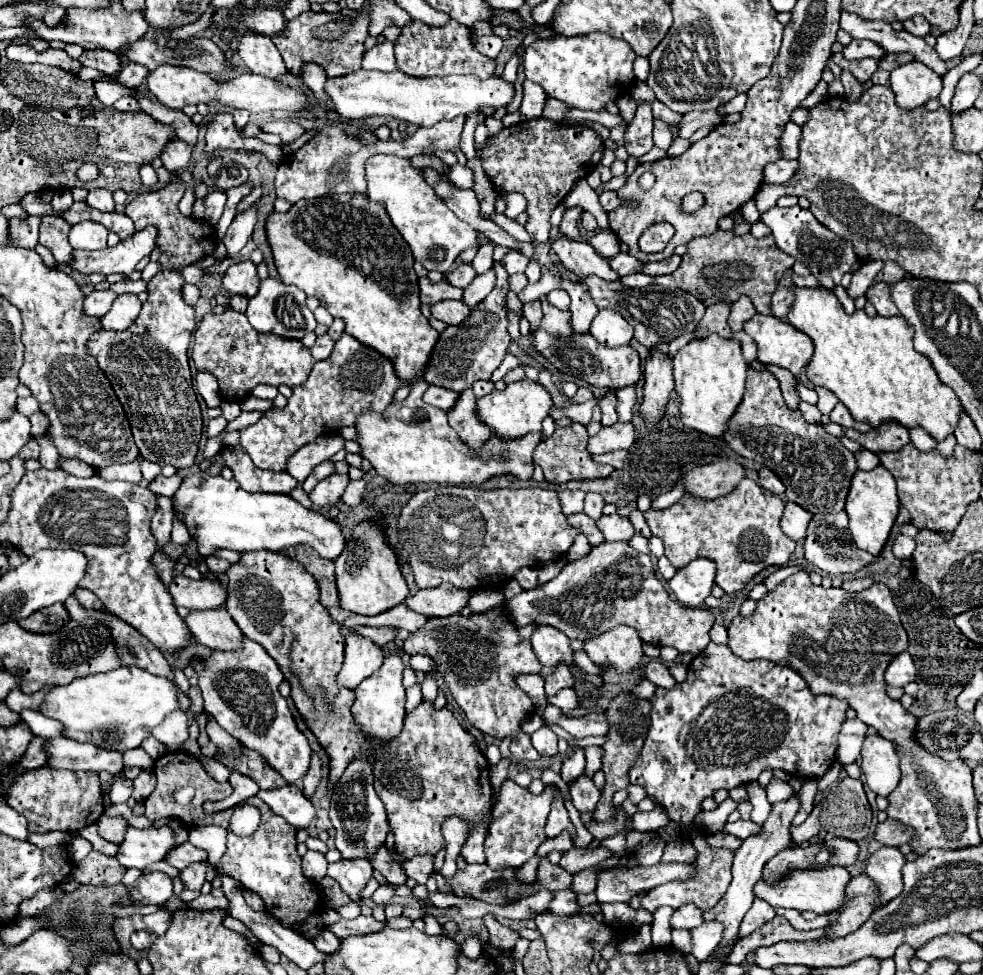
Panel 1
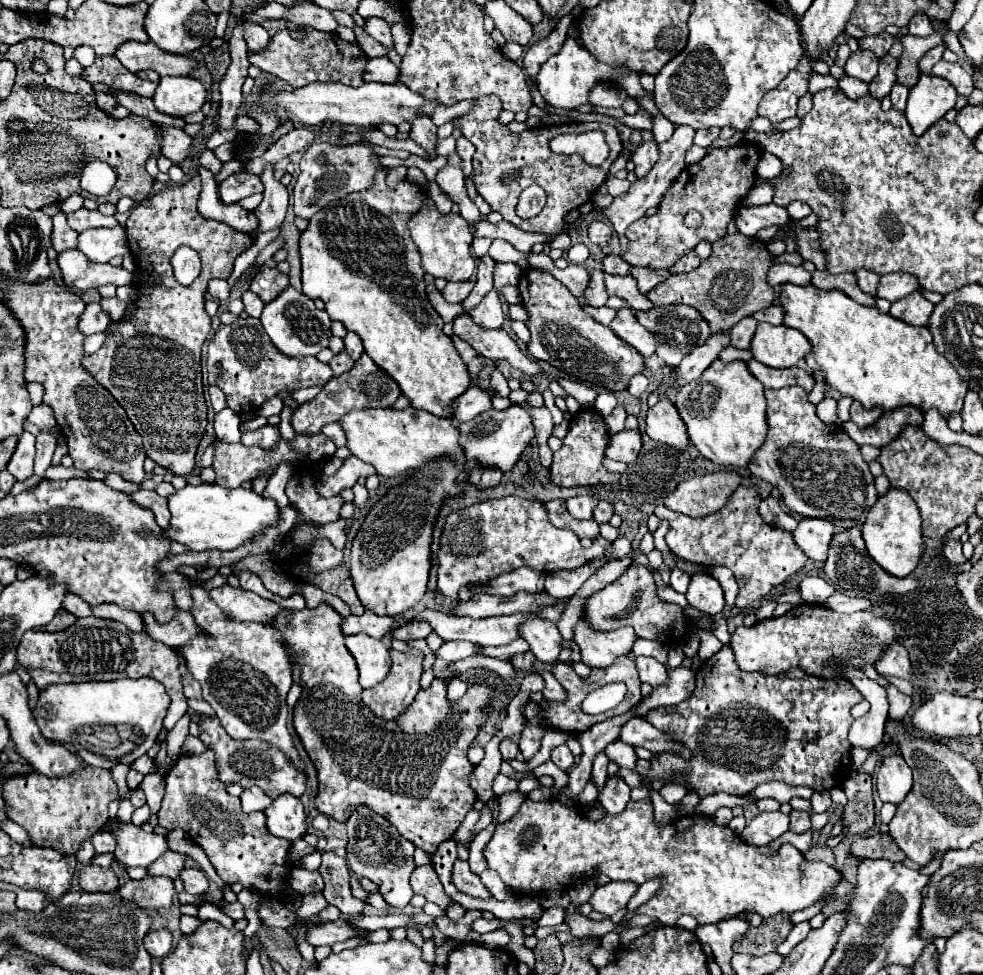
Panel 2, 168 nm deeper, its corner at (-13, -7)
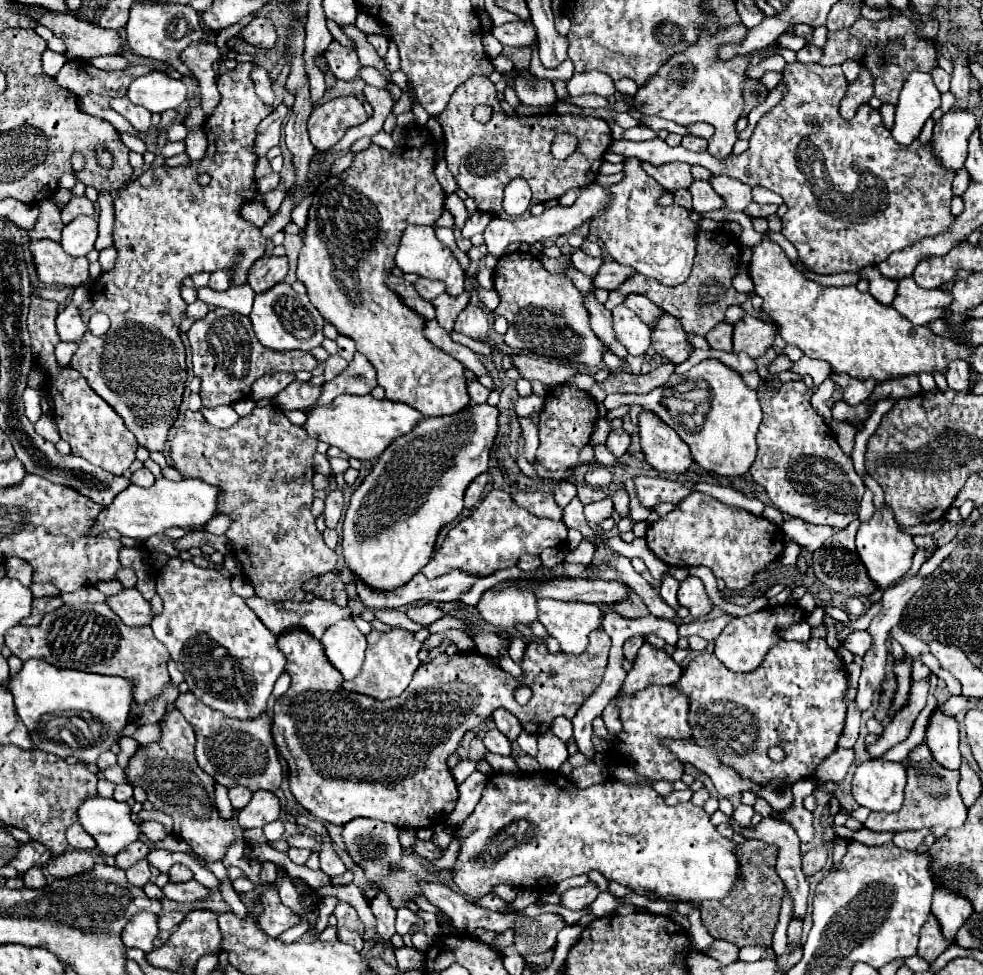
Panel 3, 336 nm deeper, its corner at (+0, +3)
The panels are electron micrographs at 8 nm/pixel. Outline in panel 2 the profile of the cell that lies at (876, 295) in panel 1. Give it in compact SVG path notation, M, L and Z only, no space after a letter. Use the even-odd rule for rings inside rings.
M919 291L909 293L907 297L891 303L891 315L903 319L909 325L929 325L929 317L933 313L933 303L927 301Z

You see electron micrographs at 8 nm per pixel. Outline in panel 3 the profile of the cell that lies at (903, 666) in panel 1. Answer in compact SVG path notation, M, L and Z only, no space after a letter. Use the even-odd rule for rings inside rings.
M852 631L846 641L844 641L844 647L848 651L852 651L854 655L858 657L864 657L864 653L872 647L872 637L868 631Z

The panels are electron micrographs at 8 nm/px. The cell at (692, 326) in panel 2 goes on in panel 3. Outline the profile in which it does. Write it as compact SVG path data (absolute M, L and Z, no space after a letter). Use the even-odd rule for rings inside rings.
M662 313L660 321L656 321L656 329L652 329L652 347L658 355L674 363L682 363L690 357L686 331L670 313Z

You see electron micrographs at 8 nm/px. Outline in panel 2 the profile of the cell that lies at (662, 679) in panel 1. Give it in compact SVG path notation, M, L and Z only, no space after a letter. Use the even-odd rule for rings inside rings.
M637 657L635 665L639 671L639 679L649 683L651 687L657 687L657 683L665 683L665 679L667 679L665 665L657 663L653 657Z

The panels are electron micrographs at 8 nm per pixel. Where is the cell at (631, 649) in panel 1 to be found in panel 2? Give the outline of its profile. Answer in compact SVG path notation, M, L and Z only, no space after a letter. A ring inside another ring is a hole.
M583 619L573 627L573 641L579 645L581 661L587 667L607 667L615 657L629 655L637 635L631 627L595 631Z

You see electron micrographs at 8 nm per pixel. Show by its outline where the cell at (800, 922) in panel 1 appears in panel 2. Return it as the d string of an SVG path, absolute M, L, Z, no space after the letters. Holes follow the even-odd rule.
M799 923L799 925L795 925L793 929L791 929L791 933L787 935L787 939L777 947L777 953L783 957L787 957L789 955L789 951L799 943L799 941L803 941L805 937L807 937L807 931L809 931L809 925L807 923Z

